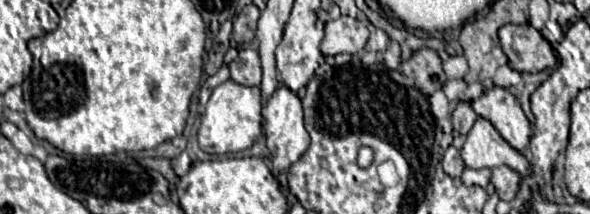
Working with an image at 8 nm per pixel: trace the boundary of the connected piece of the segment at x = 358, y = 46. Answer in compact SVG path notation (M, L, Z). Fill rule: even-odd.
M340 16L326 24L326 36L320 44L324 56L332 54L356 54L364 50L368 40L368 28L350 16Z

